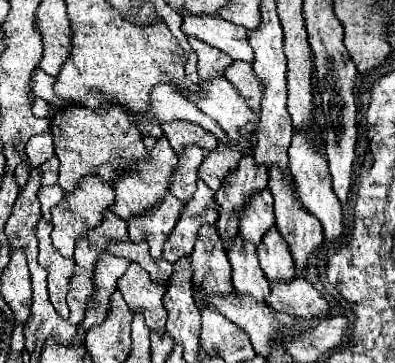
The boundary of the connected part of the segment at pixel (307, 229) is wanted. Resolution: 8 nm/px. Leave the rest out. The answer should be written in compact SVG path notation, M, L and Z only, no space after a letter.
M272 170L270 172L270 182L268 182L268 188L272 190L272 196L274 196L274 212L276 212L276 228L278 232L282 234L282 238L286 240L290 252L292 252L292 258L294 258L294 264L296 264L296 274L302 276L304 274L304 268L308 264L308 258L310 254L314 254L322 244L324 244L324 234L322 234L322 226L320 222L310 216L306 210L302 210L302 206L296 202L296 194L294 194L294 188L284 182L280 170Z

